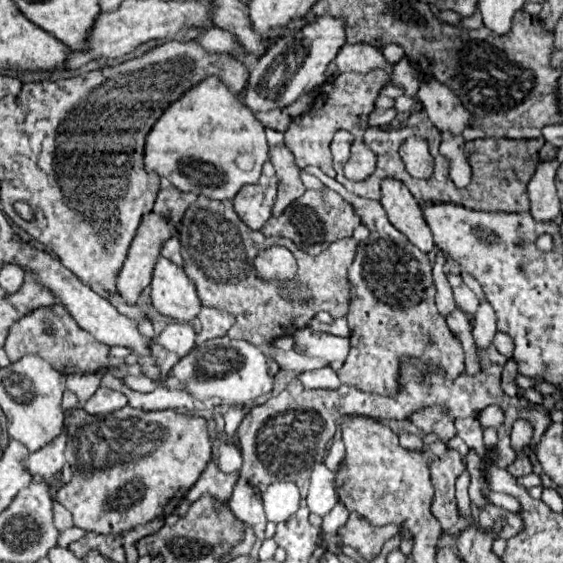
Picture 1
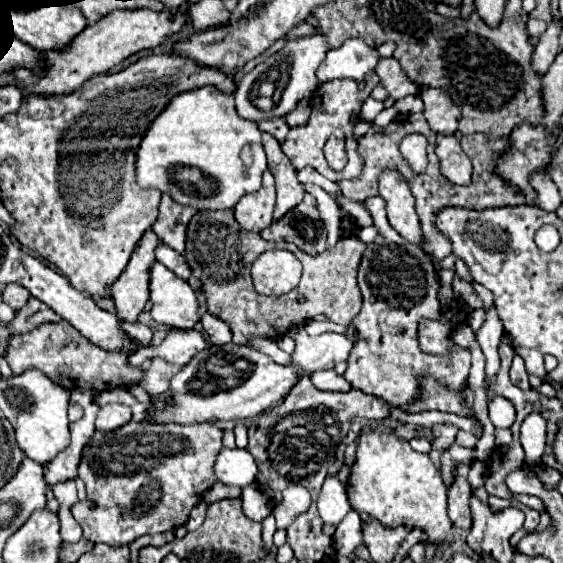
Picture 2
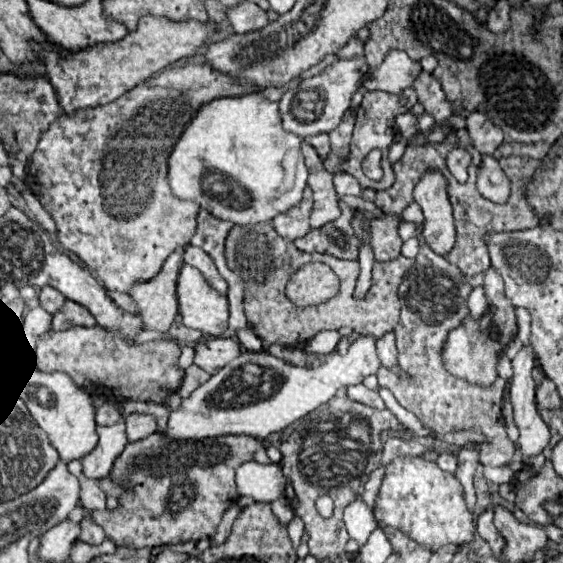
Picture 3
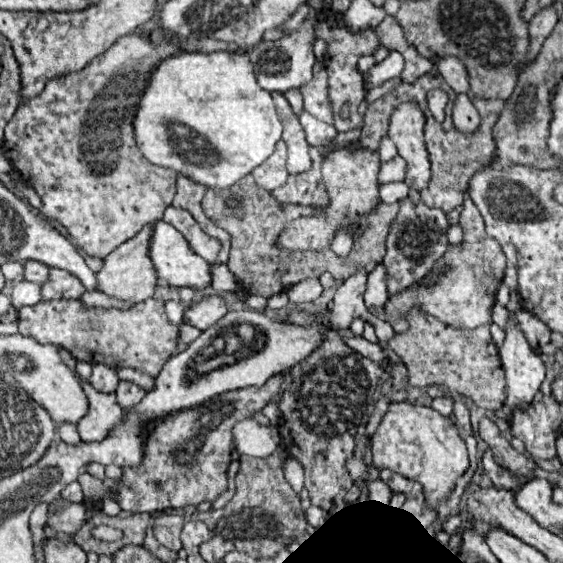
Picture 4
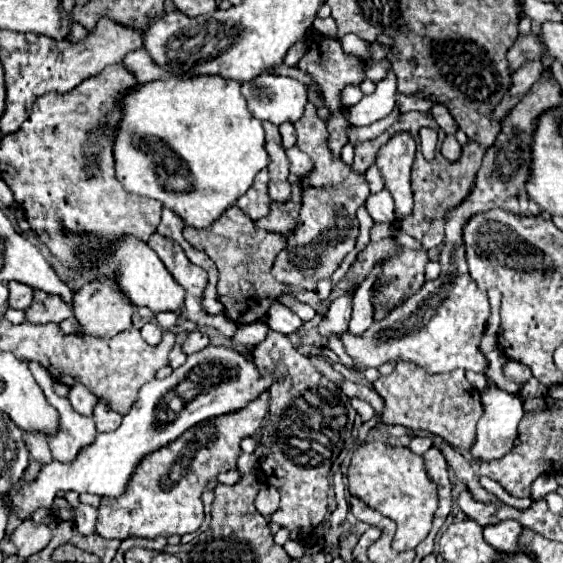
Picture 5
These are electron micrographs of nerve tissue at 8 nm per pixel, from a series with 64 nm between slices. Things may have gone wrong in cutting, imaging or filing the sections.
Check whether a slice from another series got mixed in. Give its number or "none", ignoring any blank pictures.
none

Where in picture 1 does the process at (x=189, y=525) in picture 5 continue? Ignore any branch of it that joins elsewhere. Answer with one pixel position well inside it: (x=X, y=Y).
(x=132, y=466)

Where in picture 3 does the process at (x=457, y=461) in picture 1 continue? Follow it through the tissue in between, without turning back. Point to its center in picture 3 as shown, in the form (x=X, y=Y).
(x=487, y=530)

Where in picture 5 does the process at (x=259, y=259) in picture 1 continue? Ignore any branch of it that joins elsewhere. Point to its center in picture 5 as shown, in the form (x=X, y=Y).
(x=327, y=230)

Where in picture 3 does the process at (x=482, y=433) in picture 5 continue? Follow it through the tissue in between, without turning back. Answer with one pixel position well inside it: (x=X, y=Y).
(x=535, y=437)

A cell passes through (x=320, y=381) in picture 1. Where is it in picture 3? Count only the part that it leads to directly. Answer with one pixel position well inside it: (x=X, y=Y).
(x=372, y=399)

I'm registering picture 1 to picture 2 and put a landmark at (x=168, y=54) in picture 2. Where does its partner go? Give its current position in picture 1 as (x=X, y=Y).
(x=176, y=43)

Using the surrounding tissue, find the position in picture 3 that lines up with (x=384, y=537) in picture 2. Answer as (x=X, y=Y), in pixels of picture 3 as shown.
(x=409, y=554)

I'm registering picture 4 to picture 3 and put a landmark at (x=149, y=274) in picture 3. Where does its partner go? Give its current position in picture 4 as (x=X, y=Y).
(x=131, y=240)

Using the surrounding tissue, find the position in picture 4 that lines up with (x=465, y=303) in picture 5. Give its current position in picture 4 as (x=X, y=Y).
(x=483, y=262)

